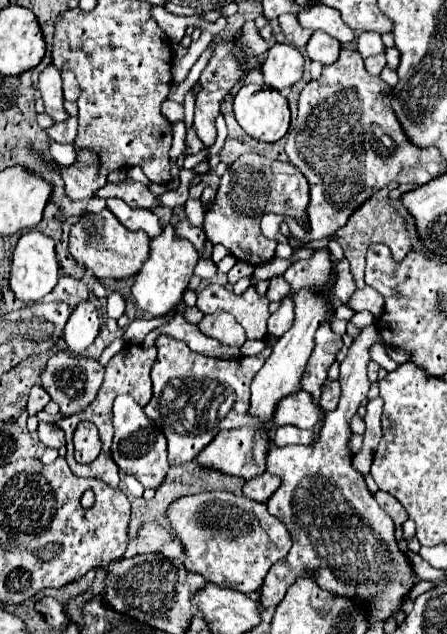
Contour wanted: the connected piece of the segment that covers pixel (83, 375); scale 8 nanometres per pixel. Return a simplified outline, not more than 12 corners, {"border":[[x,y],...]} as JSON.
{"border":[[58,352],[42,386],[60,414],[80,414],[96,398],[104,368]]}

